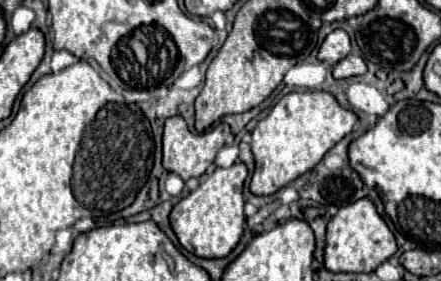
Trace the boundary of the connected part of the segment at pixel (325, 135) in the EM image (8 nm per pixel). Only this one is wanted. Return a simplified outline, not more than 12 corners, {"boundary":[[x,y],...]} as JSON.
{"boundary":[[328,91],[284,95],[250,147],[254,195],[312,171],[358,115]]}

